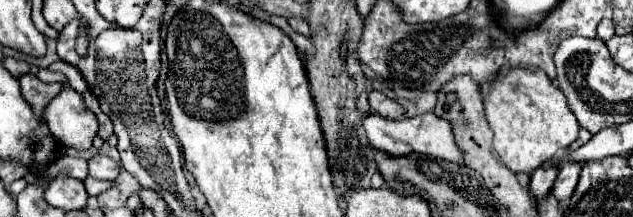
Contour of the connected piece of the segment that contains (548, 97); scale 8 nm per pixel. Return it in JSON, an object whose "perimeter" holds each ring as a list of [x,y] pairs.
{"perimeter":[[[509,68],[507,74],[499,74],[489,84],[483,102],[485,118],[495,134],[493,148],[513,172],[533,172],[561,150],[567,150],[577,138],[579,124],[567,106],[565,94],[553,86],[541,68]]]}

